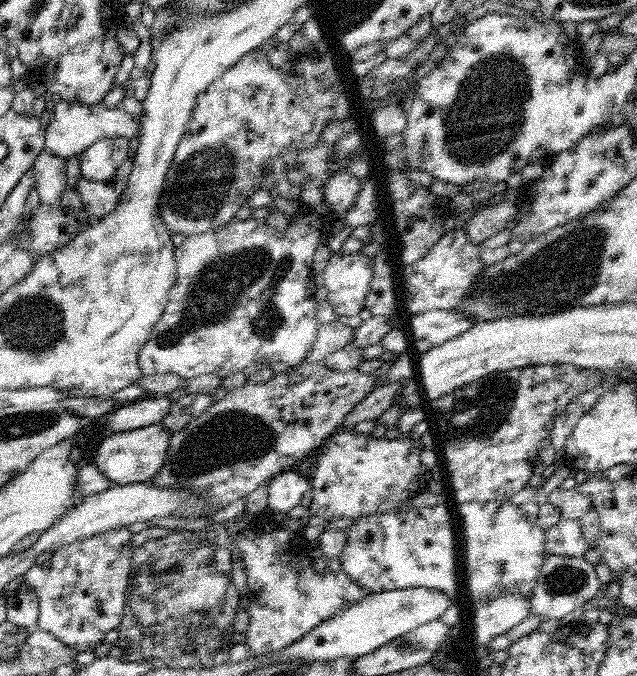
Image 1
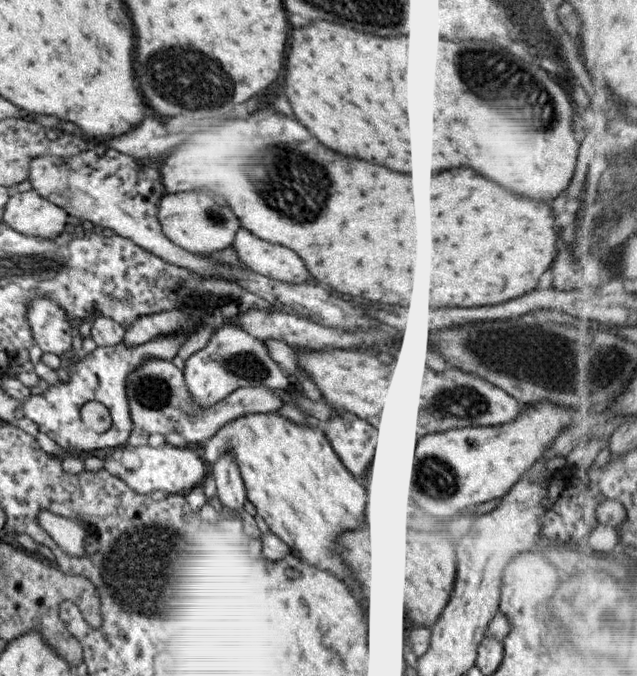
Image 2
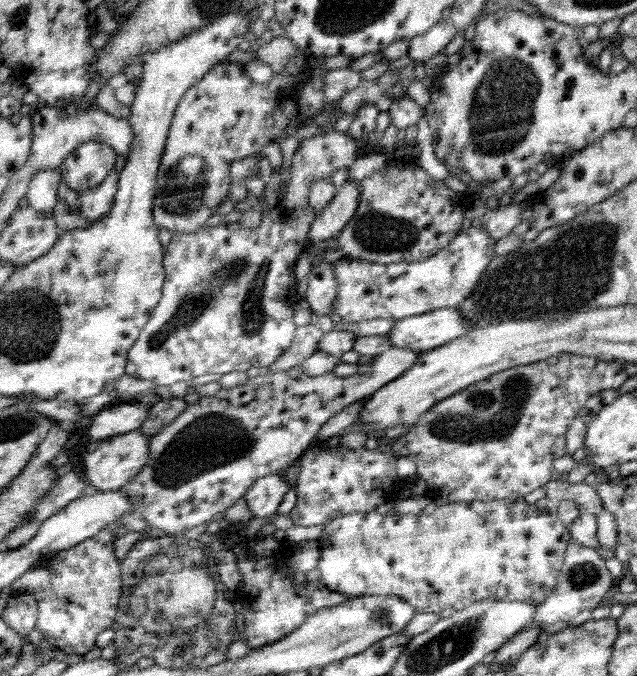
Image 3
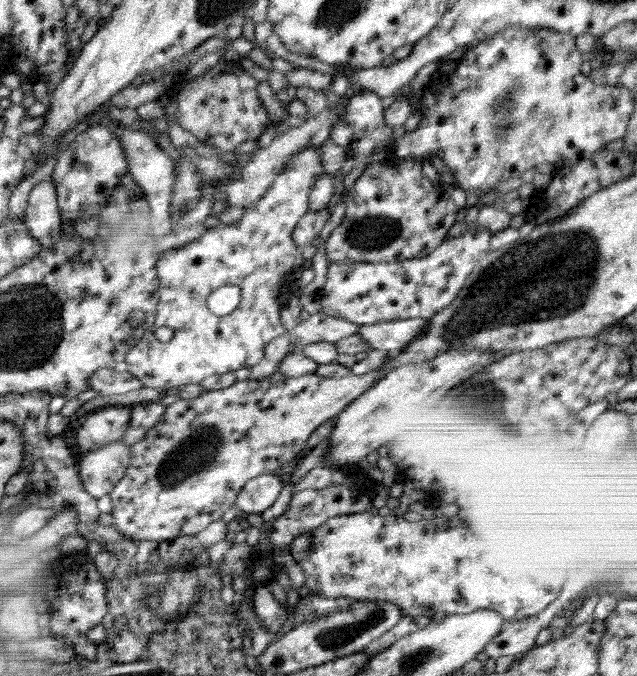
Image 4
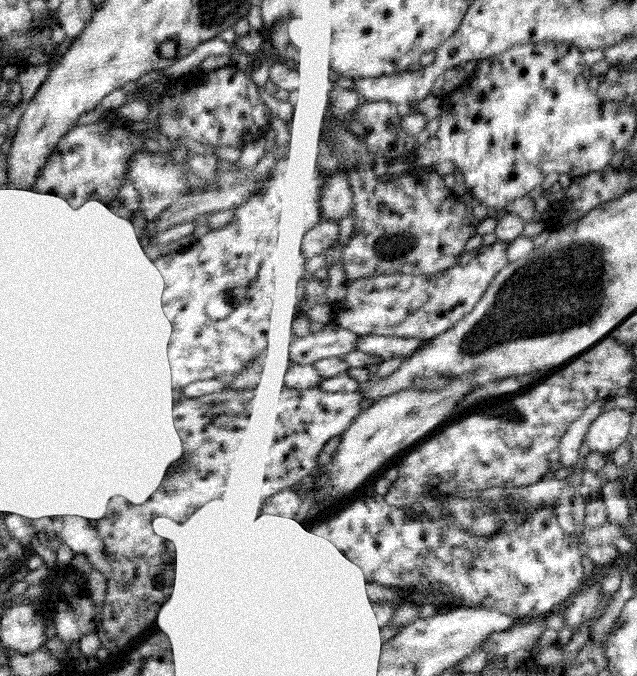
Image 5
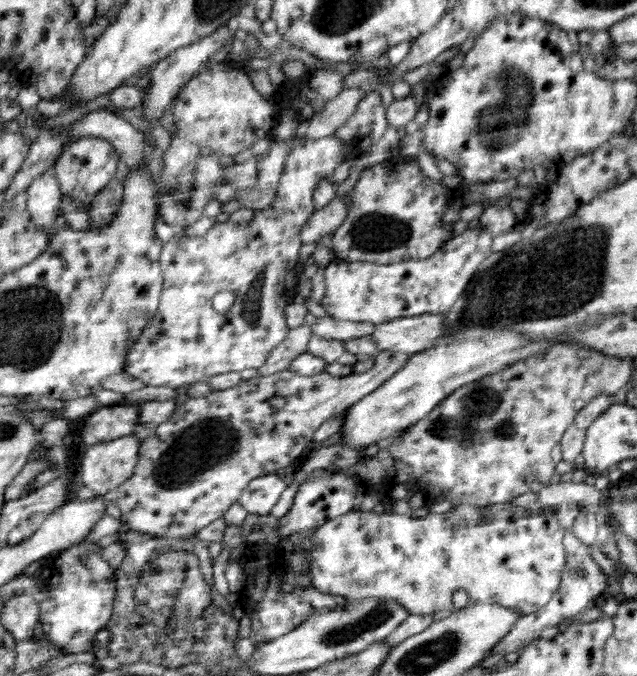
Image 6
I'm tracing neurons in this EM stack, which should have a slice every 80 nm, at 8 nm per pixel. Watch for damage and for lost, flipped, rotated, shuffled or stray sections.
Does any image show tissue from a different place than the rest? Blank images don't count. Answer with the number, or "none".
2

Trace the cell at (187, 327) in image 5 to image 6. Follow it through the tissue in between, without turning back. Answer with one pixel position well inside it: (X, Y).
(261, 261)

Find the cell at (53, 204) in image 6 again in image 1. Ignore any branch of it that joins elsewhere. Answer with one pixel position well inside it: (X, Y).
(51, 173)

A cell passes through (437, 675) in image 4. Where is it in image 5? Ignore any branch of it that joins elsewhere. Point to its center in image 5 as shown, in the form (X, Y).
(424, 650)

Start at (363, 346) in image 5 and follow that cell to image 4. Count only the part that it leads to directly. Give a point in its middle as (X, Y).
(393, 336)

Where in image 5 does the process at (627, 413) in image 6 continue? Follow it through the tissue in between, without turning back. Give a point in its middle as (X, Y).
(610, 430)

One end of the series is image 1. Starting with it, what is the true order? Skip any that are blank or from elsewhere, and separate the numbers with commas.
1, 3, 6, 4, 5

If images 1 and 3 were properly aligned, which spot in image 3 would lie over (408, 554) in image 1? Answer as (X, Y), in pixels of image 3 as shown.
(388, 559)

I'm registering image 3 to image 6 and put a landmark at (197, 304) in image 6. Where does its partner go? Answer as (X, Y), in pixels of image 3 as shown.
(197, 304)

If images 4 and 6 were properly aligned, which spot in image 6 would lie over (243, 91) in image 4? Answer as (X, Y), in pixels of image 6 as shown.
(243, 91)

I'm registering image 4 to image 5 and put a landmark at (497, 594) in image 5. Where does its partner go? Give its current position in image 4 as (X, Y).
(485, 602)

